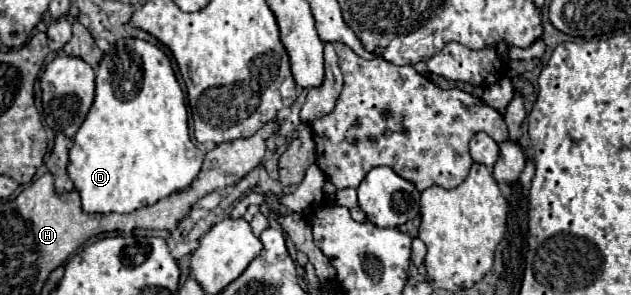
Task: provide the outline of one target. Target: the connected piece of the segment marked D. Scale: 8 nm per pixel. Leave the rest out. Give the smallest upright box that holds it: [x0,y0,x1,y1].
[68,37,204,213]

